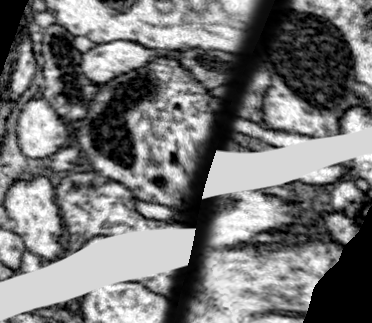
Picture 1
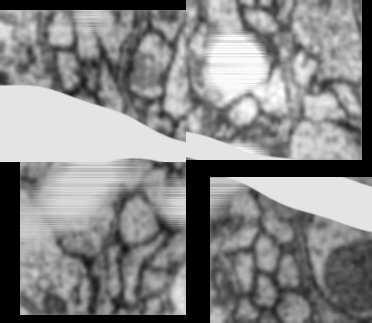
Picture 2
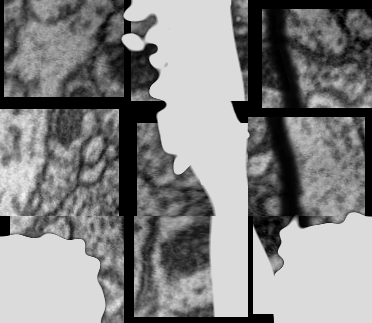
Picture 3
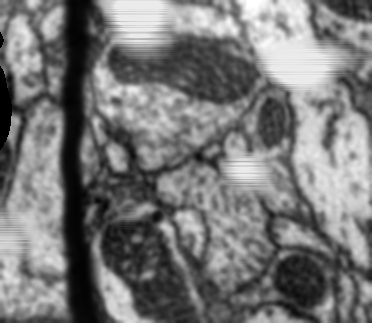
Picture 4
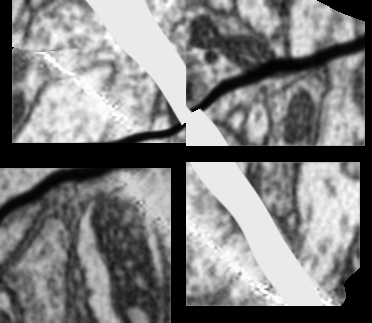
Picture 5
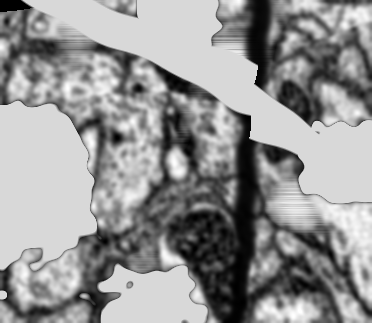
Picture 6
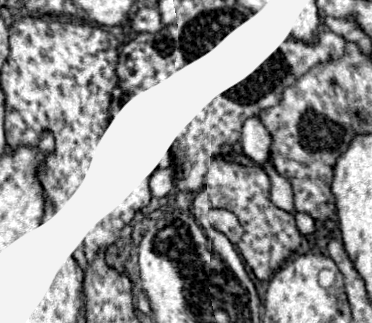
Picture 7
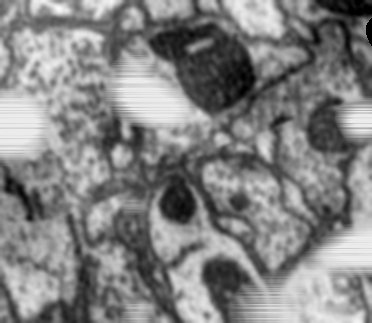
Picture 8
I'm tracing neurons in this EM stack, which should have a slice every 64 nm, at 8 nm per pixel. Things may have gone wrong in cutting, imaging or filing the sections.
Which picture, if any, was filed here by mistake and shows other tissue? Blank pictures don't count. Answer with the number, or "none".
2

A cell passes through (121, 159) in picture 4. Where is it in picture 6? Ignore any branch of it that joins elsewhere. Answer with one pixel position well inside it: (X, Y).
(178, 161)

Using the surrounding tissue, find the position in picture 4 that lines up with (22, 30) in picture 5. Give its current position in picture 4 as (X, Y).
(42, 80)

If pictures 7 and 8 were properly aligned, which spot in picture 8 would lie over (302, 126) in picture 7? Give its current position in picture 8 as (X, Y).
(308, 122)

